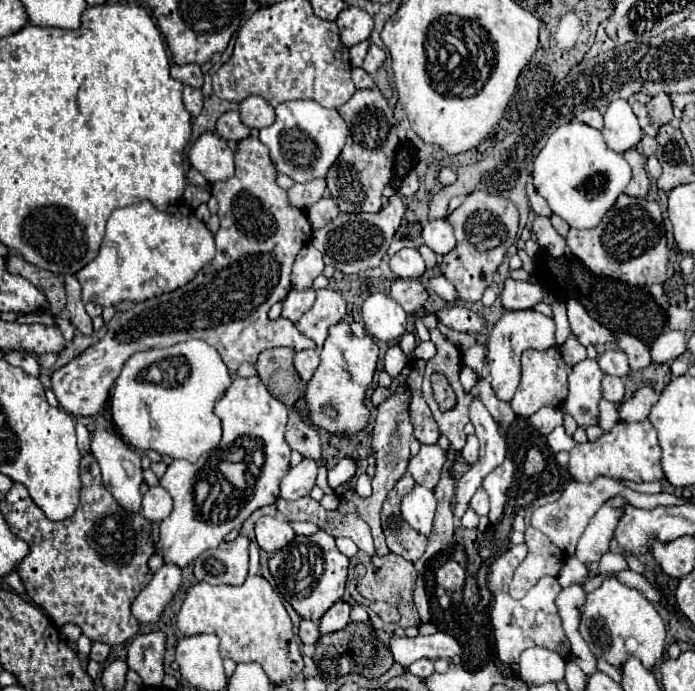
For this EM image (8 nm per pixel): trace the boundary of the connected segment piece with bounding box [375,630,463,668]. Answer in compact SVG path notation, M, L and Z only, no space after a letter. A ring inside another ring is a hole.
M377 630L375 636L391 648L395 662L401 664L403 668L407 668L417 658L449 660L463 652L461 644L447 632L437 632L431 636L415 636L415 638L407 638L407 636L393 638L393 634Z

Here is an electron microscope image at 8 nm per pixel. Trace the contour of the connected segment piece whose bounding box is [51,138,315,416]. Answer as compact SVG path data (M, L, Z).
M259 138L241 140L235 154L235 176L225 182L215 182L211 192L219 202L217 214L221 218L221 228L215 234L217 254L213 262L203 266L185 286L137 302L127 312L115 312L107 322L103 340L51 374L51 388L65 412L73 416L97 414L109 400L111 388L127 358L141 350L165 348L199 338L217 348L235 376L239 364L255 364L263 350L289 347L299 352L315 348L315 342L305 338L291 320L269 320L267 316L269 308L289 294L293 260L311 238L305 212L289 206L287 192L277 186L275 176L269 150L265 150Z

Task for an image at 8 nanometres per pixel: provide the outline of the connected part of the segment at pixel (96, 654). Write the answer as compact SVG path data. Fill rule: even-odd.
M93 642L91 644L91 660L97 660L97 662L105 662L111 654L111 646L103 644L103 642Z

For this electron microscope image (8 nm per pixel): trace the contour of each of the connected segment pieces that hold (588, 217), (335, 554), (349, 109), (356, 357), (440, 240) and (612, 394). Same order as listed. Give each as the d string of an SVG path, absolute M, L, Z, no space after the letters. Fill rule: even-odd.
M567 122L559 126L537 154L533 168L535 190L547 200L553 214L561 216L571 228L595 228L605 212L615 204L619 194L627 188L629 180L631 166L625 162L625 158L605 146L599 130L581 122ZM593 174L601 174L605 186L579 190L579 186L587 184Z
M319 530L313 536L295 536L293 542L269 558L269 568L279 592L305 620L319 620L343 596L347 566L349 558L339 552L335 538L325 530Z
M371 88L357 90L337 112L347 122L351 140L345 144L339 160L327 174L327 188L341 212L377 212L381 210L381 192L391 180L393 156L399 144L393 124L393 110L381 92Z
M347 322L329 328L329 336L321 348L321 364L305 388L305 404L313 426L341 438L349 438L367 428L369 408L365 406L365 392L375 376L377 354L379 348L373 338L357 338Z
M429 220L421 232L423 242L437 254L447 254L455 246L455 234L447 220Z
M603 376L603 398L607 398L613 404L619 404L623 400L625 386L619 376Z

